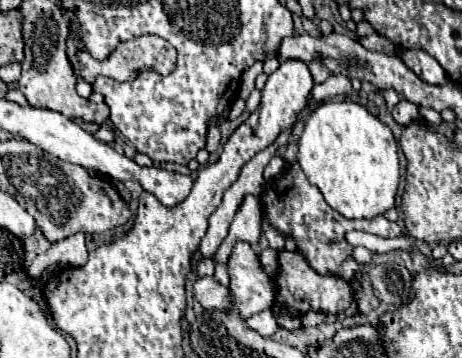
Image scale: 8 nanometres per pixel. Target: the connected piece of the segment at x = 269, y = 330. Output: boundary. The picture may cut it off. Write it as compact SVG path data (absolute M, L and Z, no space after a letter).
M264 310L264 312L258 312L258 314L250 316L250 318L246 320L246 328L256 330L260 336L272 336L272 334L276 332L278 324L276 324L272 312L270 312L270 310Z

